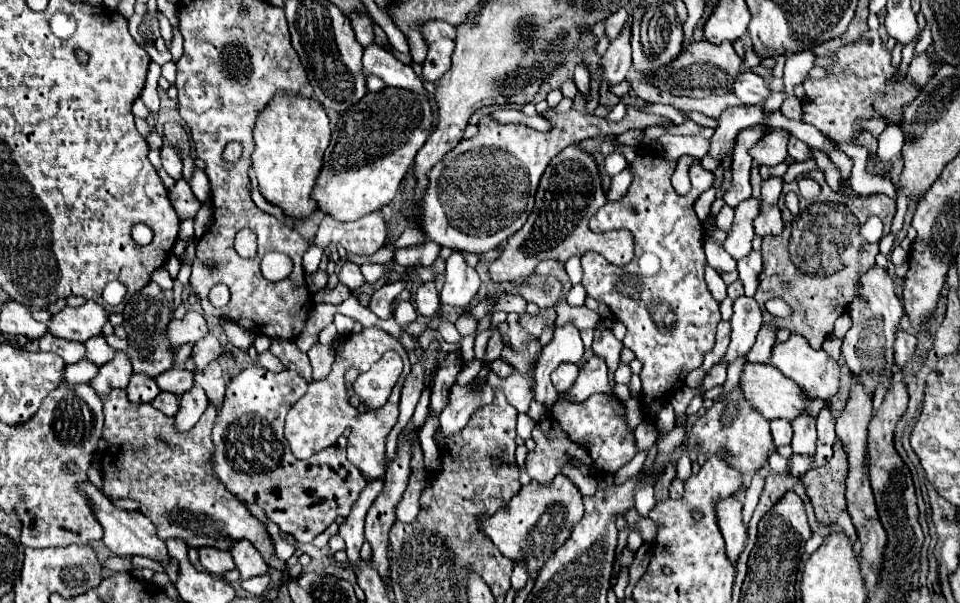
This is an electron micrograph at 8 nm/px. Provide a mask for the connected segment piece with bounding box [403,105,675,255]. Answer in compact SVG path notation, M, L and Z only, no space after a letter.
M627 105L627 115L619 123L609 123L603 117L579 113L575 109L565 113L549 109L545 119L553 123L551 133L539 133L527 125L501 125L491 115L481 117L477 135L461 141L429 171L427 187L423 189L419 201L411 199L411 207L405 207L403 215L417 221L425 237L437 245L481 255L497 249L523 227L533 211L533 197L539 179L547 163L561 149L589 137L621 135L629 129L645 129L649 125L661 125L665 129L675 125L667 117L637 111L633 105Z

